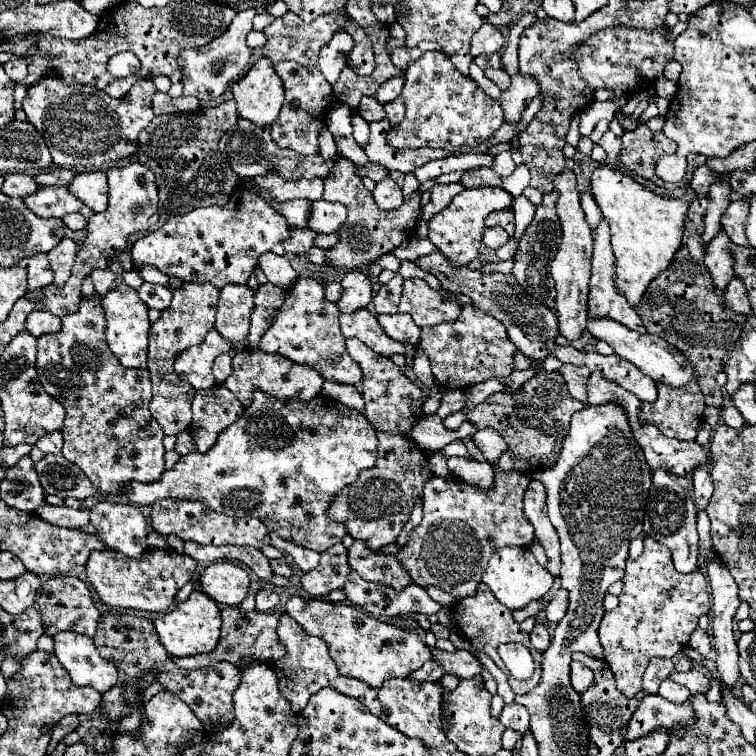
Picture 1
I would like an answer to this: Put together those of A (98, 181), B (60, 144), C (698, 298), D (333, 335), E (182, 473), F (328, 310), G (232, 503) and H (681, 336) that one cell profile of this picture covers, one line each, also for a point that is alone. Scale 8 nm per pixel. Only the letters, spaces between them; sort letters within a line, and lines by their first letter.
A
B
C H
D F
E G

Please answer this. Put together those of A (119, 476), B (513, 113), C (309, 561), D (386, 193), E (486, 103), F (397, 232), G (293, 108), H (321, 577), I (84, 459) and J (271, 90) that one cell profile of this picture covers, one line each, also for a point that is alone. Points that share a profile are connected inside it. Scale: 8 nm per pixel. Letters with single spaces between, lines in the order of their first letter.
A I
B
C
D
E
F
G
H
J

